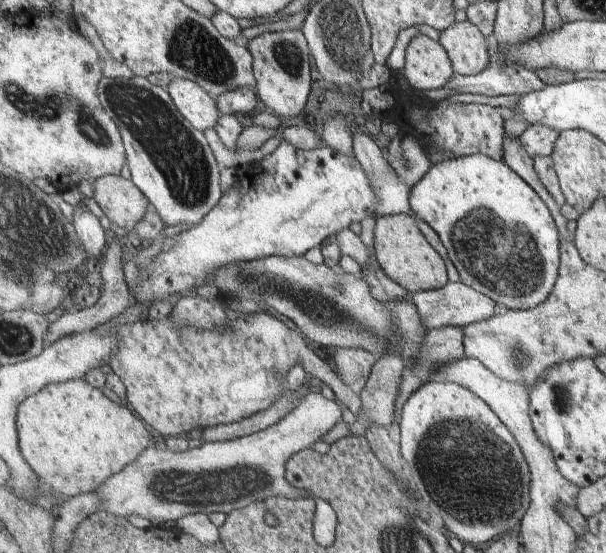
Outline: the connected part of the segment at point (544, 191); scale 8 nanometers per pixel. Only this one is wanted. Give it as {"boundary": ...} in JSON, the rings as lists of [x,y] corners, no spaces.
{"boundary":[[[521,135],[505,137],[504,160],[518,172],[520,176],[523,176],[523,179],[526,179],[527,183],[530,183],[531,187],[534,187],[535,191],[538,191],[539,195],[547,202],[547,205],[551,208],[554,218],[558,223],[558,230],[561,232],[562,238],[567,238],[568,240],[575,239],[575,235],[569,235],[569,231],[567,231],[568,219],[563,215],[561,206],[552,198],[551,192],[540,180],[534,168],[534,159],[525,149],[520,137]]]}

